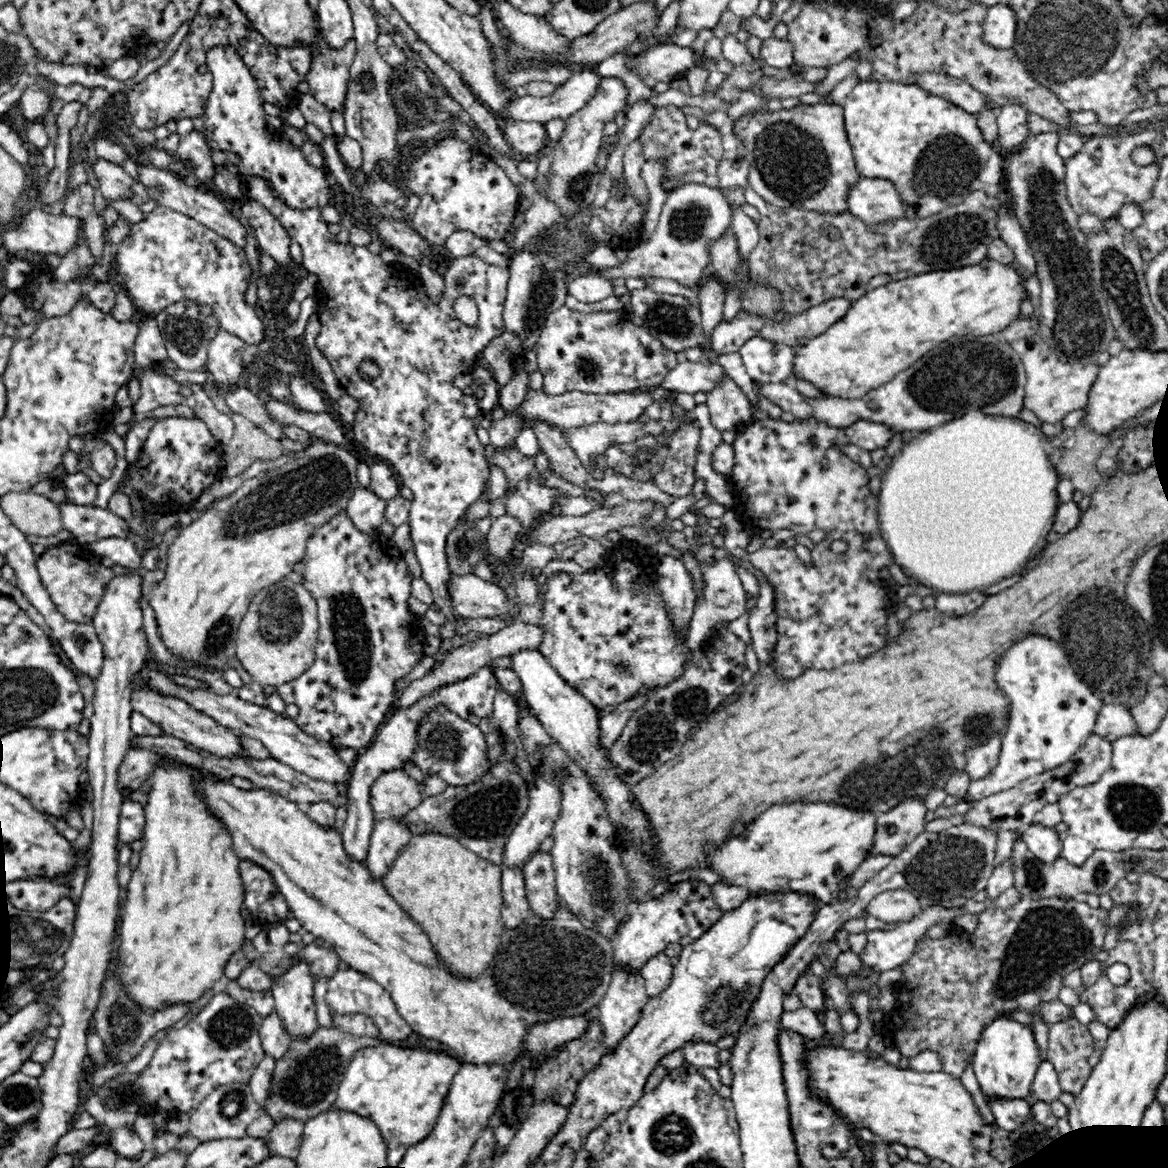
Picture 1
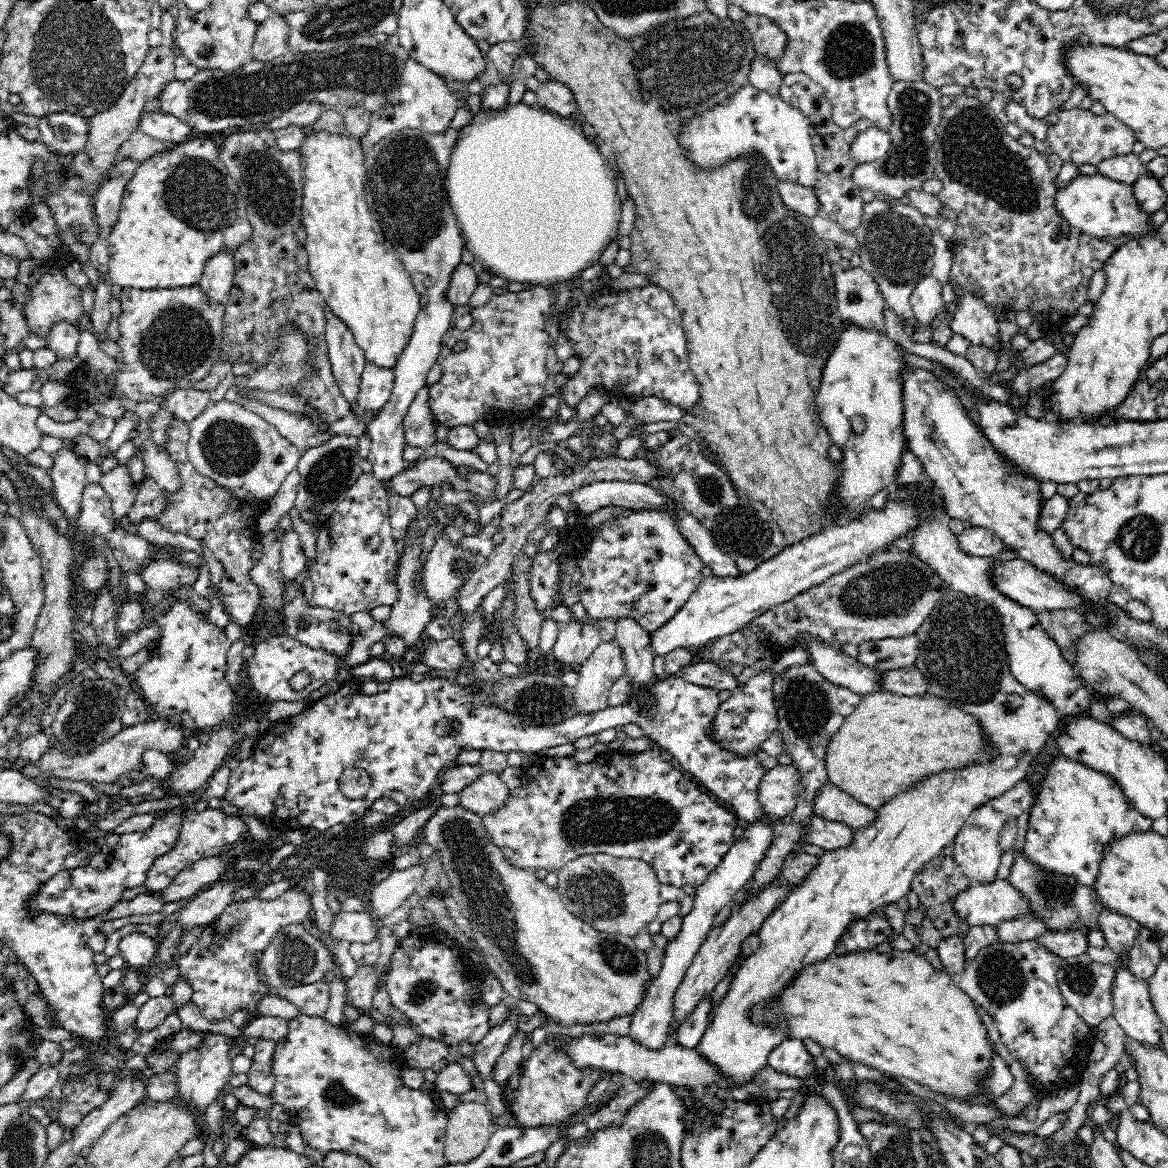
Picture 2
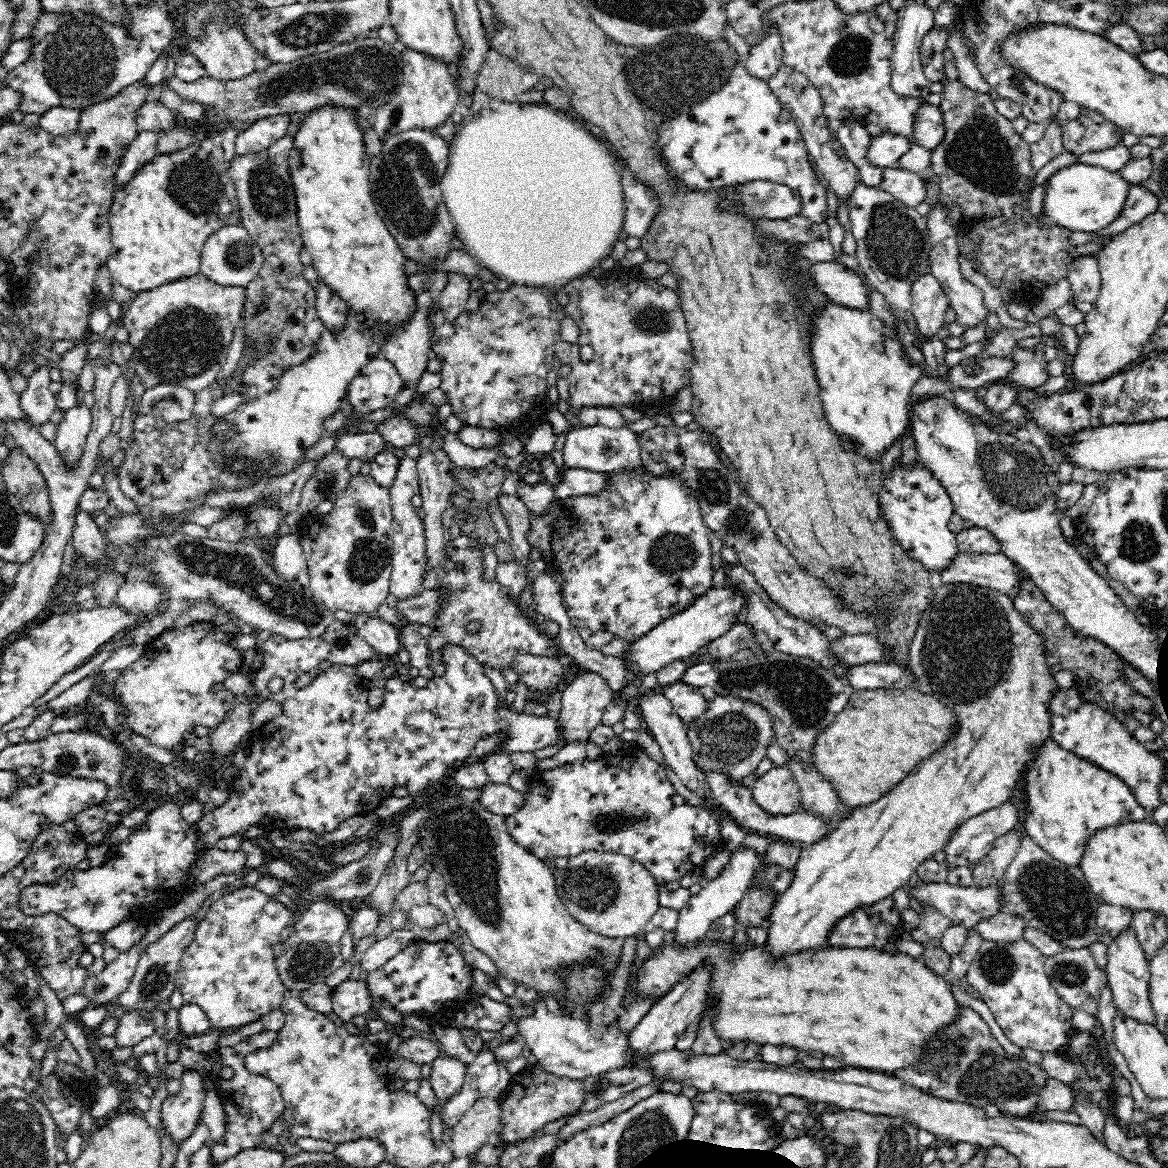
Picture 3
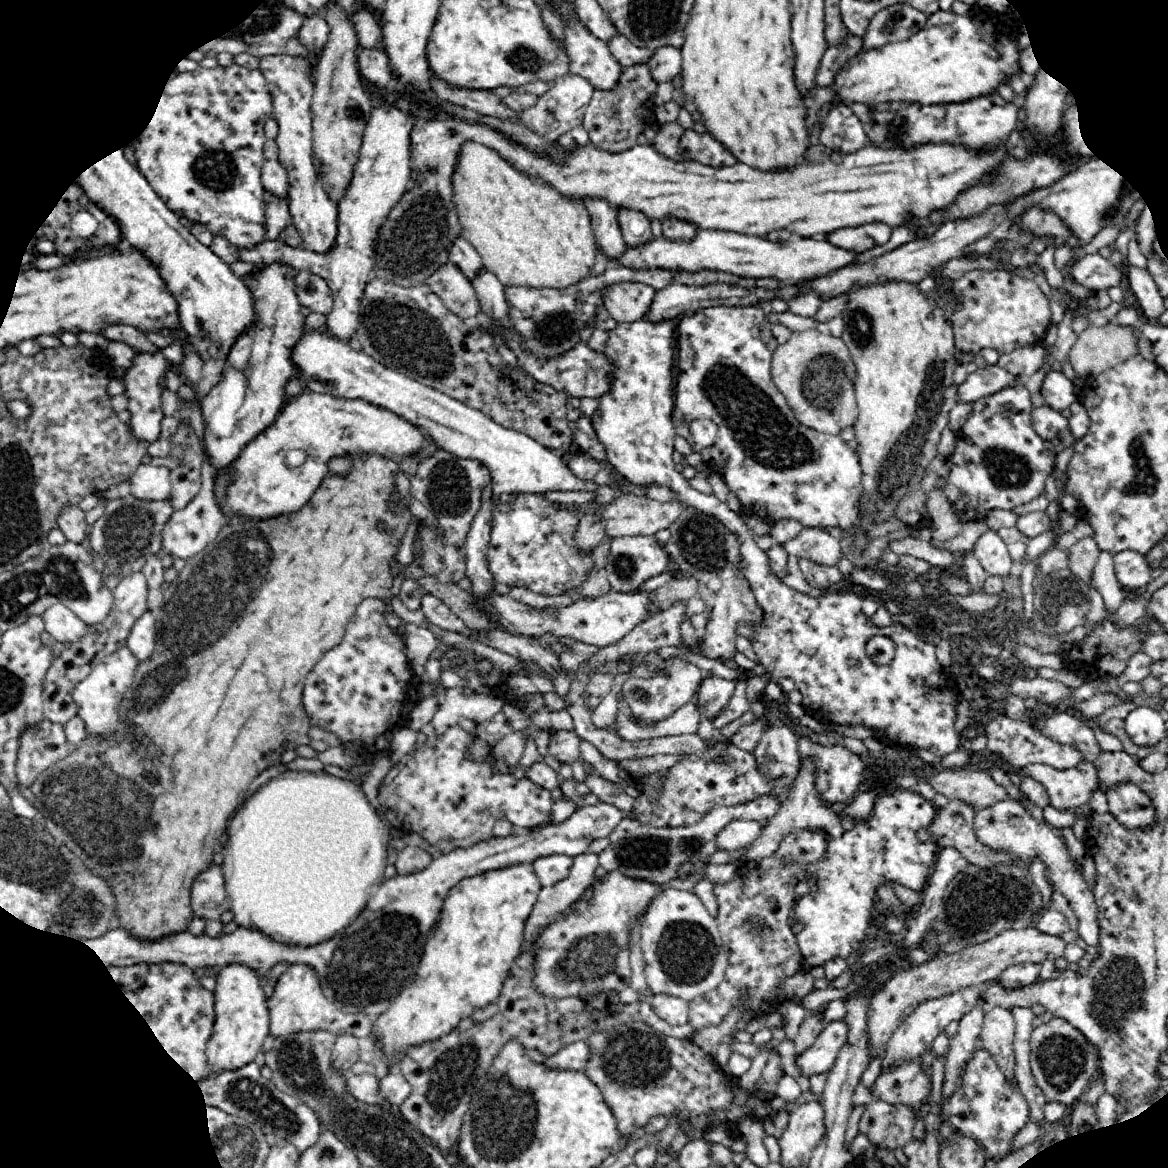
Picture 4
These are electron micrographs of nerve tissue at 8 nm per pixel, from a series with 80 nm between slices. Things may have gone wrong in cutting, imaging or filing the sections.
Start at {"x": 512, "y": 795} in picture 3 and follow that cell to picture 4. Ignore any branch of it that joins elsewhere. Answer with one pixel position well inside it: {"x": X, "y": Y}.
{"x": 816, "y": 542}

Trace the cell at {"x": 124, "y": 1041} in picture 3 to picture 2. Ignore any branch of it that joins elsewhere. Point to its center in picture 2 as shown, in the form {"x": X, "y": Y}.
{"x": 153, "y": 1014}

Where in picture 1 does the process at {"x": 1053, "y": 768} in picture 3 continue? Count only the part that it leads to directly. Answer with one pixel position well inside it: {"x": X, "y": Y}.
{"x": 403, "y": 1090}

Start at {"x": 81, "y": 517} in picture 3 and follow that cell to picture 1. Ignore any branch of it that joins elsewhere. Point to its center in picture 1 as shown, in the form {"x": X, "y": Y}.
{"x": 570, "y": 97}

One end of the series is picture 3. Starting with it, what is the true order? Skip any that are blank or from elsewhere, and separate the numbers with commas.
3, 1, 2, 4

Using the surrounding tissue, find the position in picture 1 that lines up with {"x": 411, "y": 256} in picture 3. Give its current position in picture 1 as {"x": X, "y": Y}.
{"x": 897, "y": 386}

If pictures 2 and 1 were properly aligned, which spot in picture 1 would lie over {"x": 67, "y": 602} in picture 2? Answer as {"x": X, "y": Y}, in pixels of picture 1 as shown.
{"x": 525, "y": 70}

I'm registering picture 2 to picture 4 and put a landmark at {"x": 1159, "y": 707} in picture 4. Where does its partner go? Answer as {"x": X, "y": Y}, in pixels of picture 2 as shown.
{"x": 142, "y": 972}

